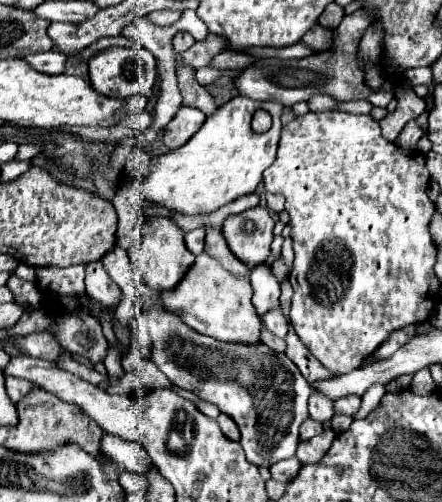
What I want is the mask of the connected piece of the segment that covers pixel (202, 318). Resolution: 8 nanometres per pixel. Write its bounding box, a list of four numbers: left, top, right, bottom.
[160,253,262,343]

